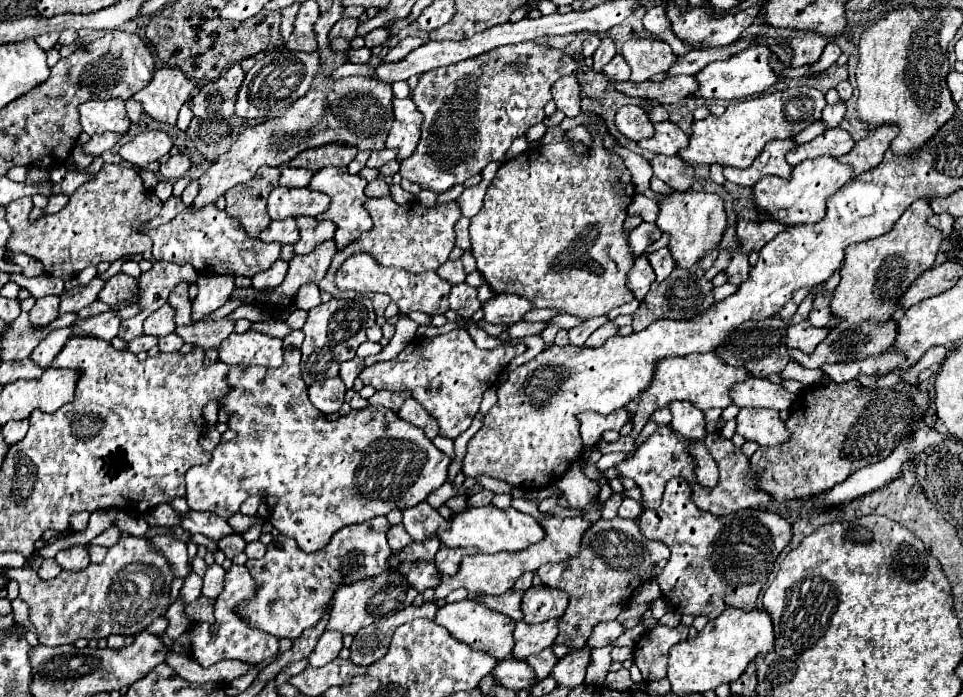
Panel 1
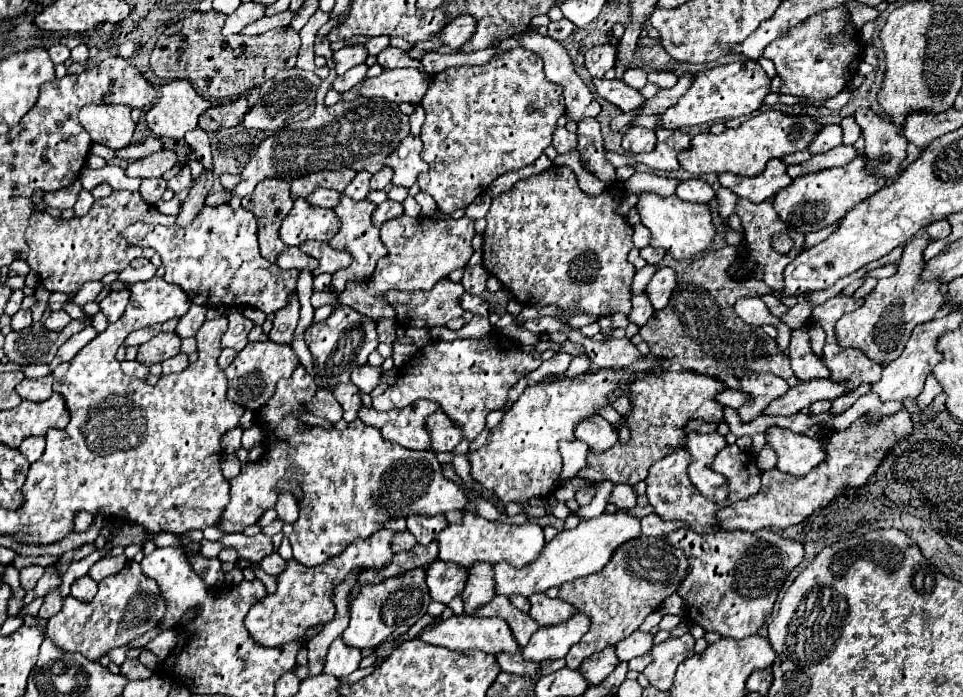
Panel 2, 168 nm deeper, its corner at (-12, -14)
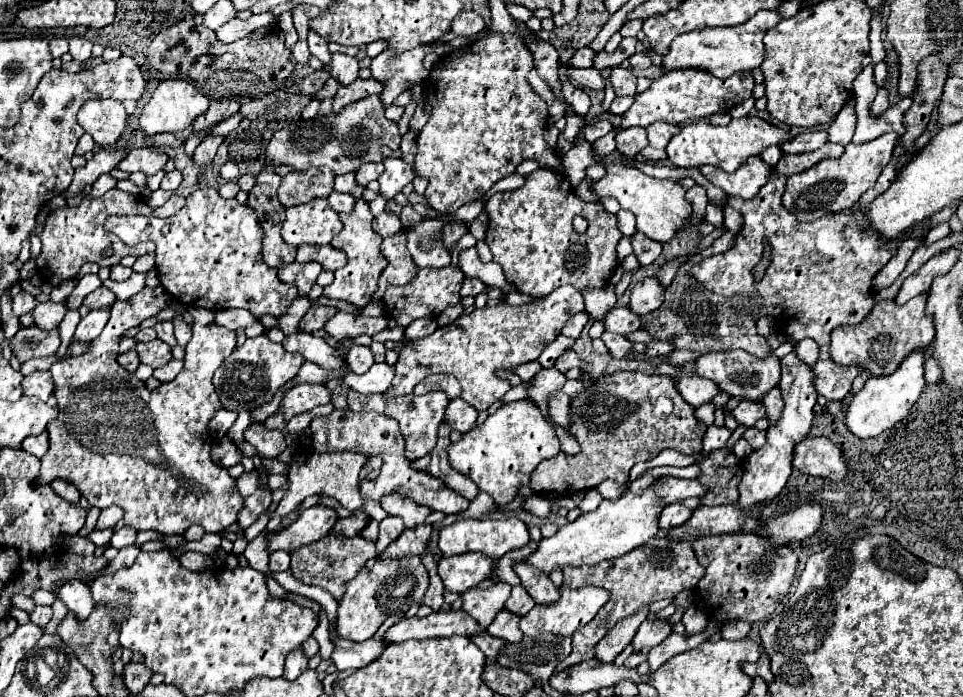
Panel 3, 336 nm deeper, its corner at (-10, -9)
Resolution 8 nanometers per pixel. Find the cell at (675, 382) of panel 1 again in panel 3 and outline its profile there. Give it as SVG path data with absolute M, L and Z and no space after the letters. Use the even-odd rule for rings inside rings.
M617 371L597 377L593 385L571 399L571 405L573 425L567 431L581 443L581 453L573 457L559 453L543 461L531 477L529 487L535 493L571 497L571 493L597 487L605 479L625 485L629 483L629 469L635 463L651 461L663 449L675 449L685 455L699 453L707 429L707 425L695 417L695 409L679 395L675 379L667 375Z

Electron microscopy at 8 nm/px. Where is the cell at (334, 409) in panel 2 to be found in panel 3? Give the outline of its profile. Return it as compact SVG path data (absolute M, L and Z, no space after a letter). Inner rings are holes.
M301 383L291 387L283 401L281 401L281 409L285 411L285 421L291 419L293 415L311 411L317 405L327 405L331 403L331 393L325 385L311 385L311 383Z

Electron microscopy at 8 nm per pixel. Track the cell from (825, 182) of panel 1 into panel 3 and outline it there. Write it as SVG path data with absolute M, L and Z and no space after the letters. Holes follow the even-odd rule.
M895 133L881 135L875 141L861 143L861 145L849 143L845 147L845 153L839 159L823 159L815 167L791 175L787 179L785 193L783 193L783 207L803 223L849 209L869 187L875 185L883 167L891 161L895 143L897 143Z

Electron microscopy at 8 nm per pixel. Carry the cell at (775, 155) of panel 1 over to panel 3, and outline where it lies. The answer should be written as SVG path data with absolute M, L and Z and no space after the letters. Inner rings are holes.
M761 157L749 159L735 173L725 173L723 169L711 165L705 165L699 171L727 195L735 195L741 199L755 197L759 193L759 187L763 187L763 183L767 183L767 179L773 175L773 167L769 167Z

